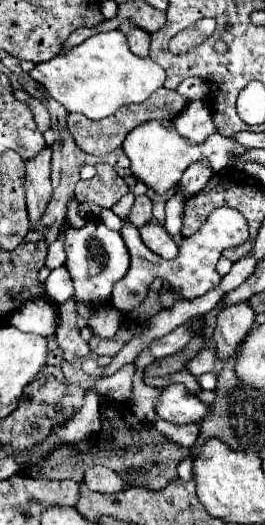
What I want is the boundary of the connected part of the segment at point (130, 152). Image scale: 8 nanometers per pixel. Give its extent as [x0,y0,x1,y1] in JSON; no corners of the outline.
[123,119,249,195]

